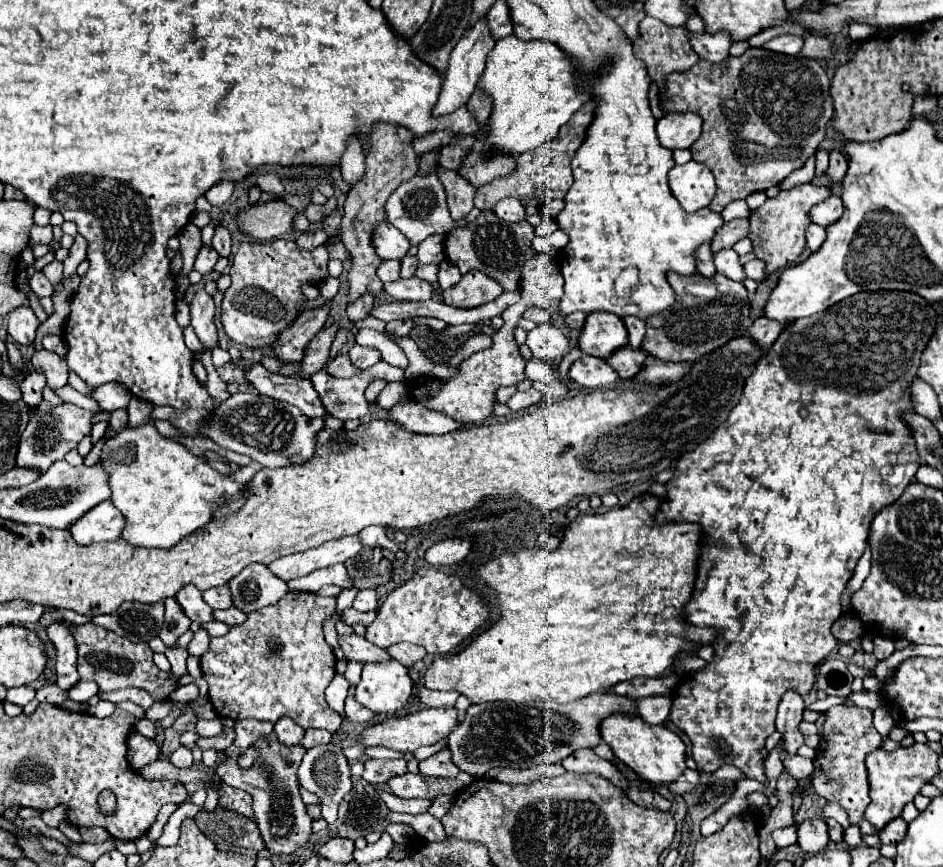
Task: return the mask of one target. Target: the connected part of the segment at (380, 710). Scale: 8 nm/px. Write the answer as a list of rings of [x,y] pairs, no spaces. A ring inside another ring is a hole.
[[[396,660],[364,664],[356,700],[380,716],[392,716],[402,710],[412,696],[408,668]]]

